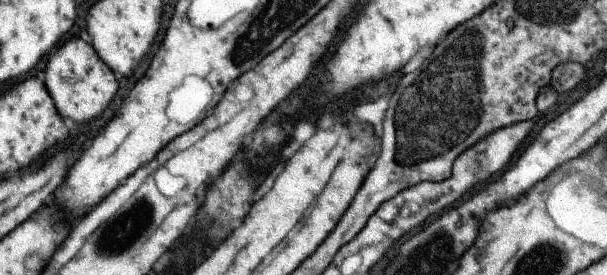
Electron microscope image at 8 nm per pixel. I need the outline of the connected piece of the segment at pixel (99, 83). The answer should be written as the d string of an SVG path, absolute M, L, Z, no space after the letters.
M76 37L68 42L63 42L58 50L54 50L46 62L44 68L44 86L48 94L52 96L52 102L62 118L72 120L74 124L84 124L90 120L96 120L102 110L110 104L114 98L118 84L112 72L104 68L104 64L98 60L94 48L82 39Z

